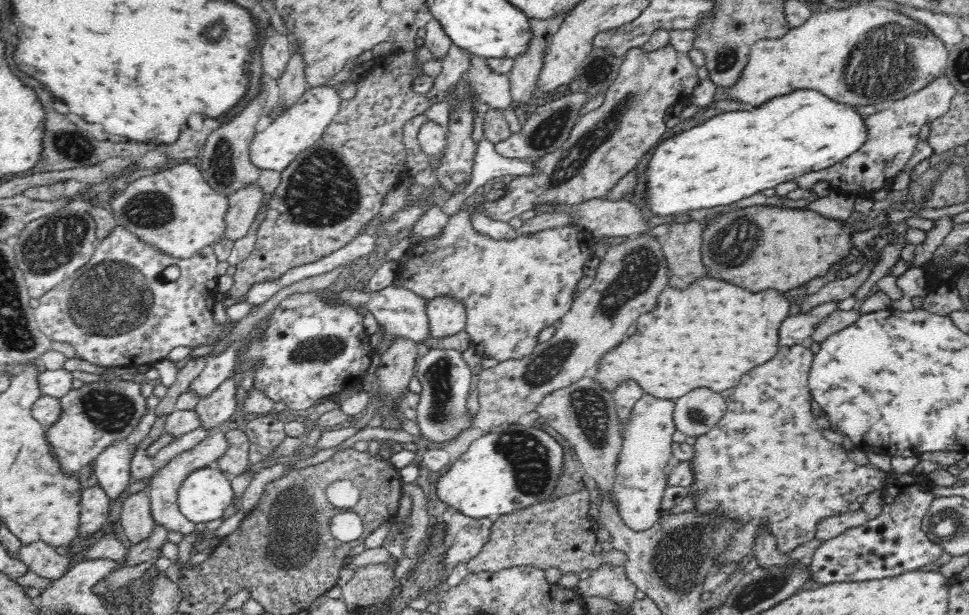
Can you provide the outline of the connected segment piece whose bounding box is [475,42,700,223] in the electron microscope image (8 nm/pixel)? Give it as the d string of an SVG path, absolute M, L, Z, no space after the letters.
M670 43L654 52L646 52L643 47L632 48L622 58L618 76L608 87L604 103L597 110L581 116L568 136L568 140L548 154L534 160L535 173L514 177L505 187L505 193L497 200L484 201L475 208L475 213L486 215L492 220L508 223L522 212L535 210L540 204L580 204L592 198L602 198L630 170L642 160L642 156L662 142L664 137L662 119L673 105L685 102L698 86L697 68L686 52L676 52Z

